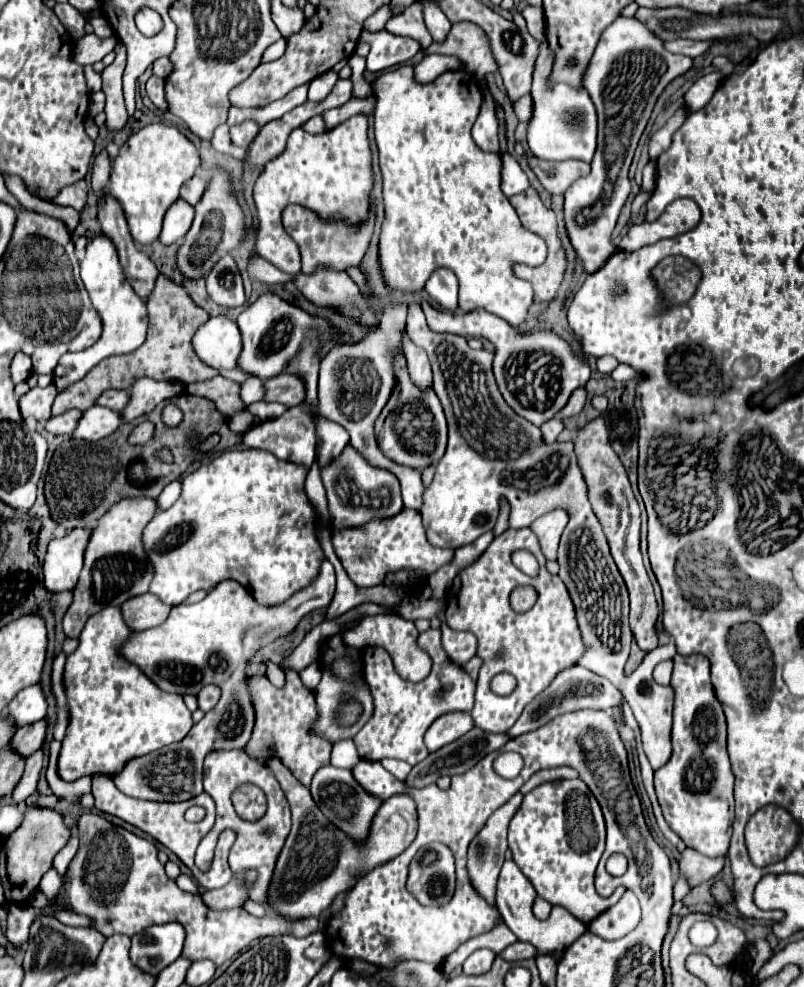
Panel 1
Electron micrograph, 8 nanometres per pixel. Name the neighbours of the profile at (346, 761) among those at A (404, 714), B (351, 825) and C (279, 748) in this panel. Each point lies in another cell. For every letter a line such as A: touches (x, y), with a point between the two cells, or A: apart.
A: touches (356, 749)
B: touches (340, 767)
C: touches (330, 754)

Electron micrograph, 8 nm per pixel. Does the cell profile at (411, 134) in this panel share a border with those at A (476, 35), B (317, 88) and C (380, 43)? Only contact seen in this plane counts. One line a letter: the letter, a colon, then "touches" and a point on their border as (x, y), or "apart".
A: touches (472, 73)
B: apart
C: touches (391, 67)

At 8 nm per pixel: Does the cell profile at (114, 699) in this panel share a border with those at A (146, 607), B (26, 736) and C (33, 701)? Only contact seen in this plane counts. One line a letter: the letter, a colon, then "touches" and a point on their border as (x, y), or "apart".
A: touches (124, 620)
B: apart
C: apart

